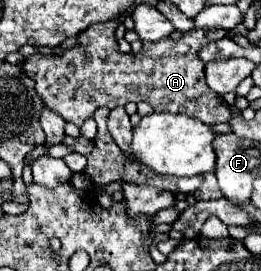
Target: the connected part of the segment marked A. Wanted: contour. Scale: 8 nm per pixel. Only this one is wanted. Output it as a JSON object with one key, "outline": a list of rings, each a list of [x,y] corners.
{"outline":[[[104,22],[84,30],[76,38],[78,44],[62,56],[34,54],[22,64],[22,70],[34,78],[44,106],[76,126],[82,126],[100,106],[112,110],[128,102],[148,102],[154,112],[182,112],[206,124],[218,124],[228,122],[232,112],[230,106],[206,86],[204,62],[198,52],[226,34],[222,28],[192,28],[178,40],[144,42],[138,54],[122,54],[114,46],[114,22]]]}

